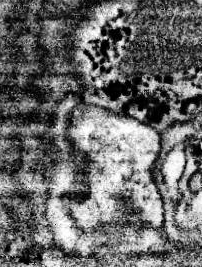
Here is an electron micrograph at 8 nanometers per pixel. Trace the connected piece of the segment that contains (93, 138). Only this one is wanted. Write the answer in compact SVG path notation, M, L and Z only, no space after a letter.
M79 104L69 118L69 124L65 128L65 138L71 144L71 158L77 164L77 180L79 192L69 192L61 196L65 208L77 222L79 232L95 234L99 228L111 224L111 222L129 222L135 230L147 226L147 228L163 228L163 204L161 194L153 184L151 178L151 166L157 158L157 152L161 148L159 144L159 132L149 126L141 124L139 120L133 120L131 116L117 116L115 112L109 112L105 108L97 108L93 104Z

